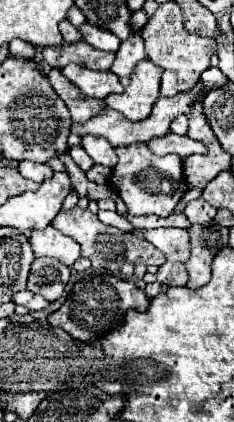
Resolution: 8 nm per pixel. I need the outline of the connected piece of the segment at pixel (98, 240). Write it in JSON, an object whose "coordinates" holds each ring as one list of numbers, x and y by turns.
{"coordinates":[[75,206,71,210,61,210,51,224,59,232,63,232,63,234,71,236,73,240,77,240,79,246,81,246,83,258,91,260,93,268,97,268,101,272,115,274,115,272,119,272,119,268,125,262,131,262,131,264,153,264,153,266,165,264,163,252,159,252,153,244,145,242,143,238,133,236,131,232,123,232,123,230,119,230,115,226,105,226,95,214,91,214,89,210,81,210,79,206]]}

